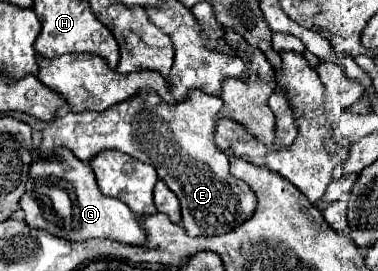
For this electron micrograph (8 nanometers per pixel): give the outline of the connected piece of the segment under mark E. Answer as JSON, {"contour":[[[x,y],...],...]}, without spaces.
{"contour":[[[153,91],[139,93],[105,111],[69,111],[55,117],[41,131],[41,143],[31,151],[31,157],[55,157],[61,147],[69,149],[81,161],[91,161],[97,153],[107,149],[127,153],[141,163],[153,165],[157,175],[179,197],[187,235],[221,235],[245,223],[257,209],[255,193],[229,173],[229,155],[215,143],[215,129],[221,111],[221,97],[205,95],[203,91],[193,91],[177,105],[159,103],[159,95]]]}

